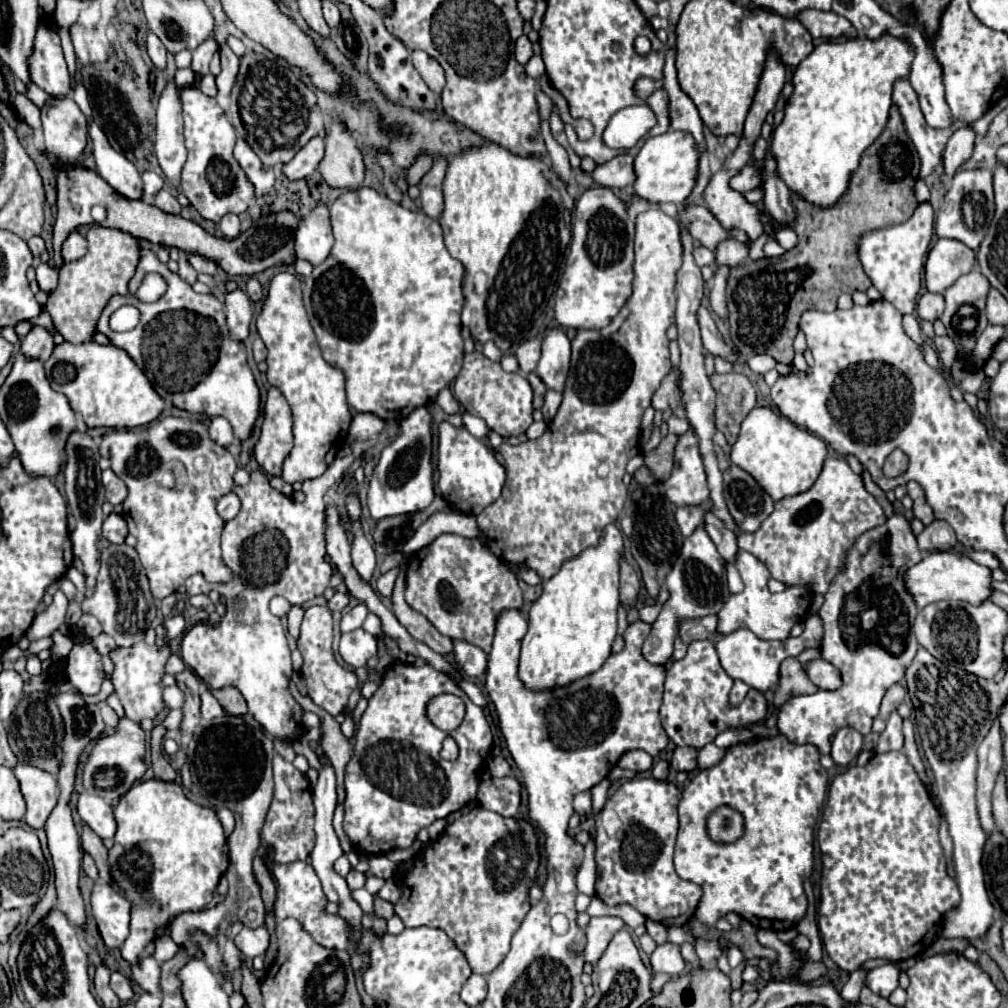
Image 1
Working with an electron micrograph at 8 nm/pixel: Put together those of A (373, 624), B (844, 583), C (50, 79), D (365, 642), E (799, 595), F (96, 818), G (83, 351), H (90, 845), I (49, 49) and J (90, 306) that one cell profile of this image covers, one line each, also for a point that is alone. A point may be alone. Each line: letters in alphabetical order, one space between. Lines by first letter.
A
B
C I
D
E
F
G
H
J

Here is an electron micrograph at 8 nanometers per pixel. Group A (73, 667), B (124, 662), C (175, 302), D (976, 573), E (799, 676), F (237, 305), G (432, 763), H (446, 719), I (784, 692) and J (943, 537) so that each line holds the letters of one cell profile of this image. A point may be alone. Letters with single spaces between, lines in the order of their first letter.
A
B
C
D
E I
F
G
H
J

